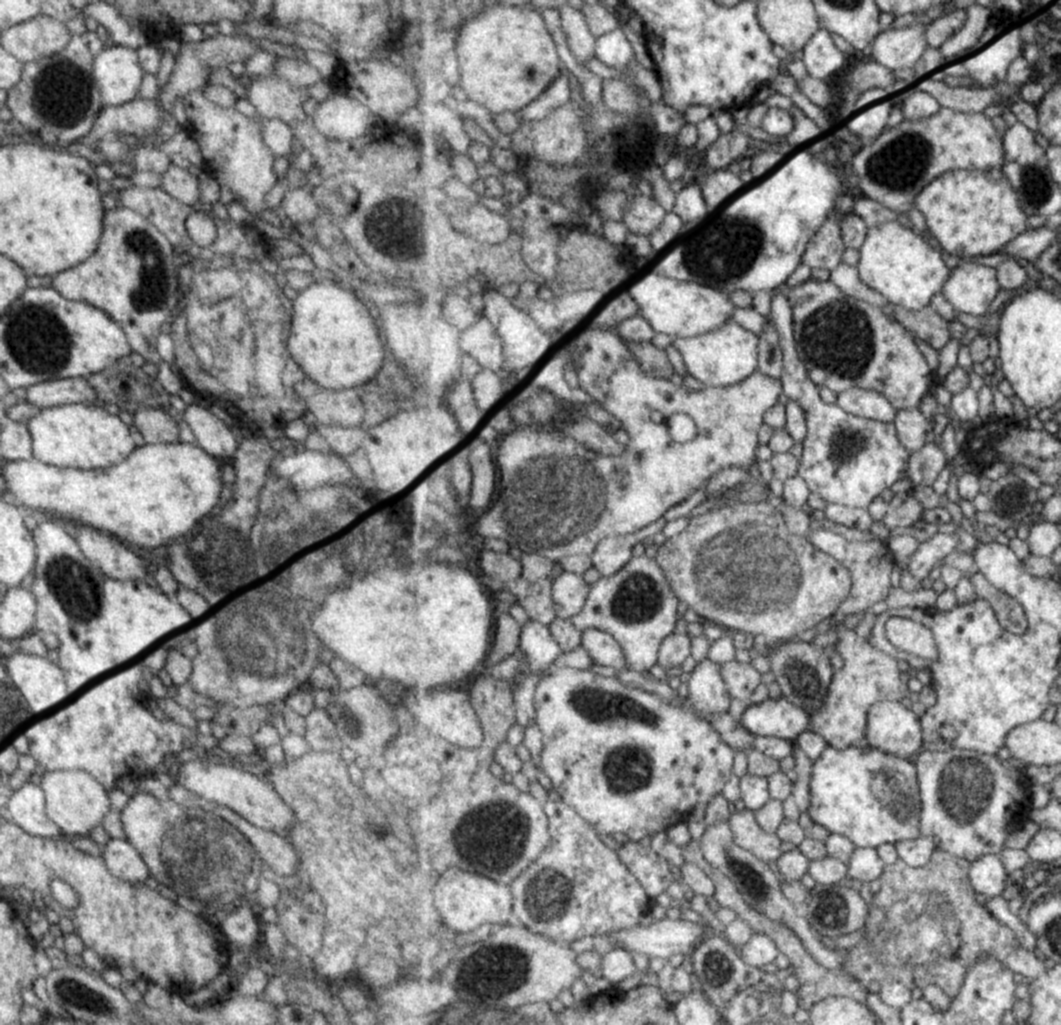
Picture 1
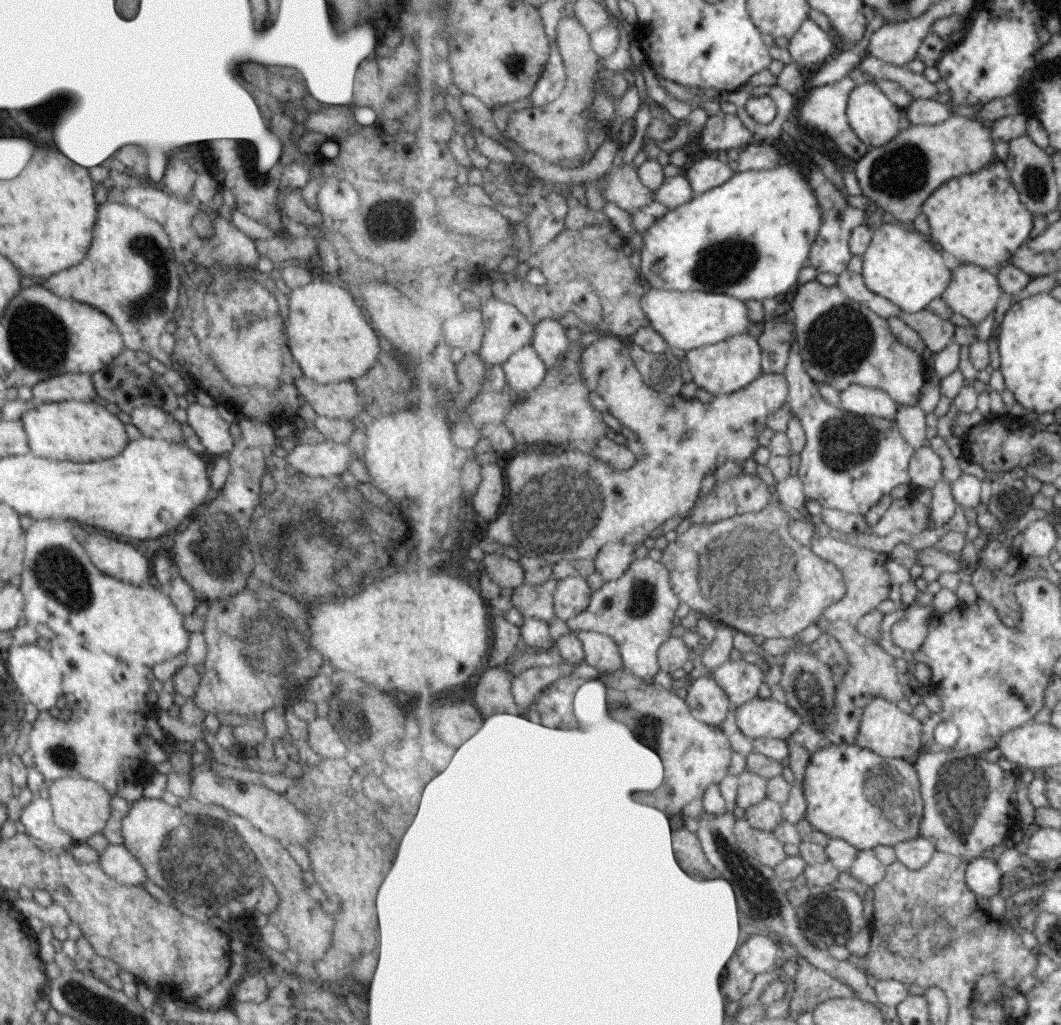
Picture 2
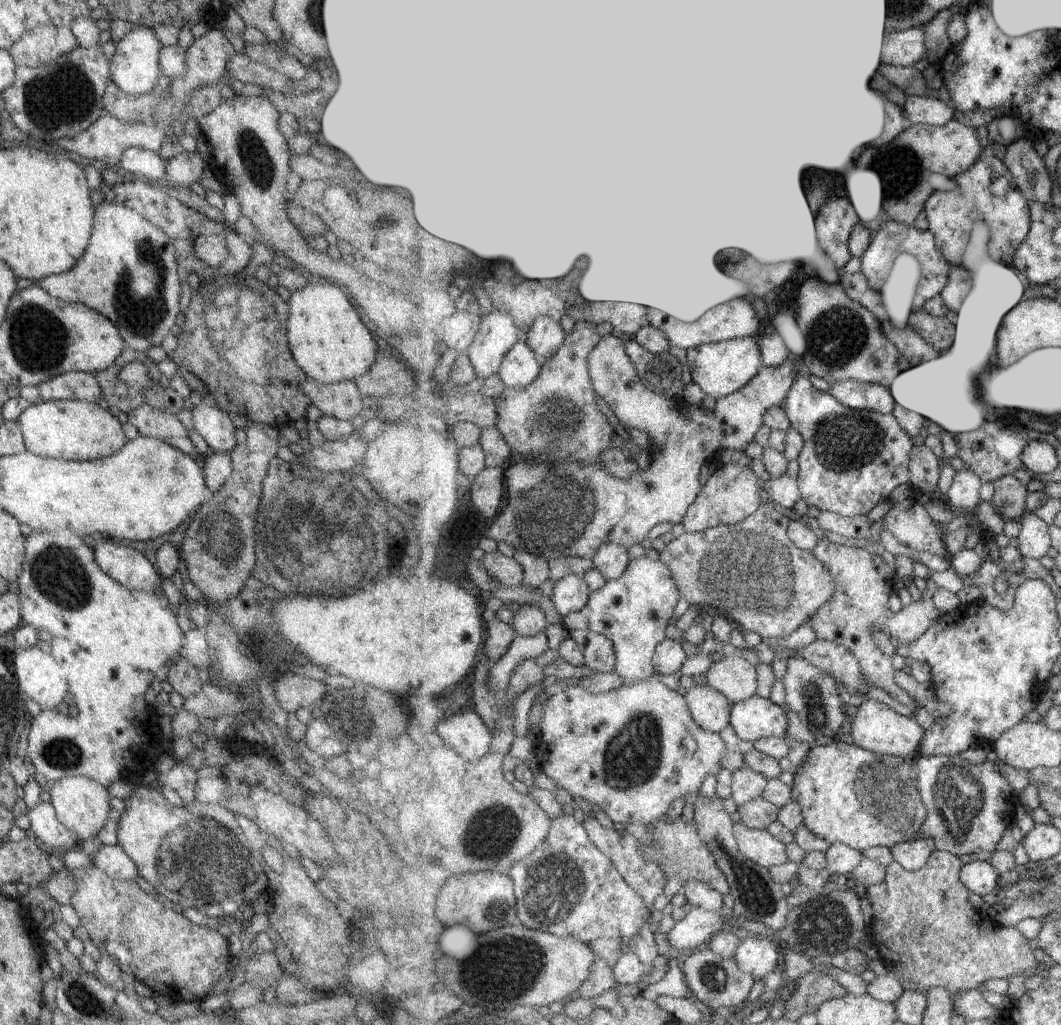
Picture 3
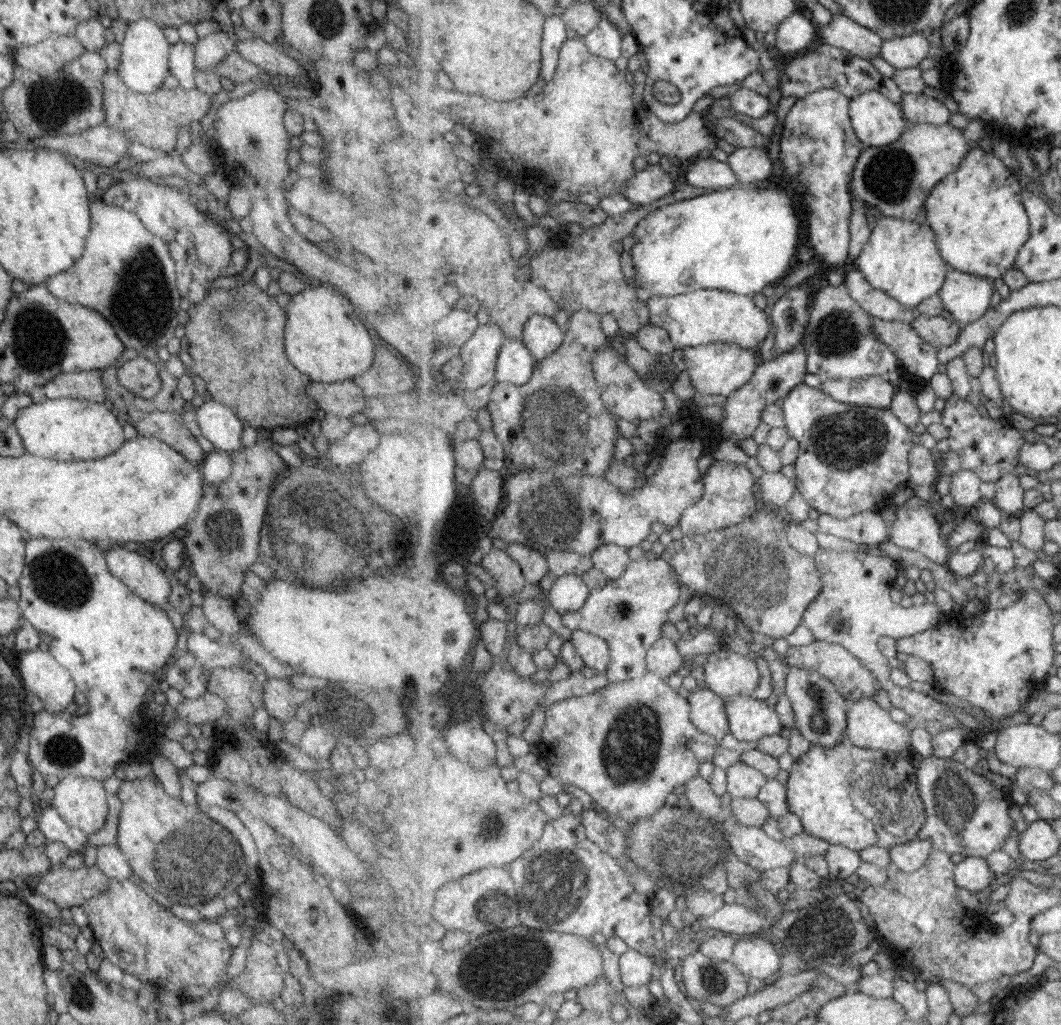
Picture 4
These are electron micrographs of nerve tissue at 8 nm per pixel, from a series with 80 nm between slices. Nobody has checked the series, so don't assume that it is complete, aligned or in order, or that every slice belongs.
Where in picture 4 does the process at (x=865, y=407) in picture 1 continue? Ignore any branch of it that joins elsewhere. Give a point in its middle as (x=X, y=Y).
(x=877, y=392)

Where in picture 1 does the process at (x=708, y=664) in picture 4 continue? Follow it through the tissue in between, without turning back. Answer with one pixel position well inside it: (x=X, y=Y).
(x=743, y=680)

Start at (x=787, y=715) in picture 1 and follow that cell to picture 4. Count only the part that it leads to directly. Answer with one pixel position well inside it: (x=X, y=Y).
(x=750, y=720)

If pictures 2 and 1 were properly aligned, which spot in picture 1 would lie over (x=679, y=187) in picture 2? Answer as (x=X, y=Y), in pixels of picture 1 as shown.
(x=688, y=199)

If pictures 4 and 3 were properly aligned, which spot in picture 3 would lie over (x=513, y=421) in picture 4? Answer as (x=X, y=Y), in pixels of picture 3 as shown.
(x=513, y=421)

